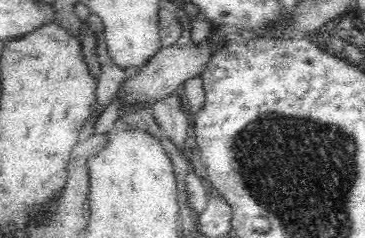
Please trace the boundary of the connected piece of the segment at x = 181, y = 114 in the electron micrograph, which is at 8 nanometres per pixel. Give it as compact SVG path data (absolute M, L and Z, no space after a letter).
M177 93L158 101L153 107L153 116L164 135L178 148L178 152L184 155L184 142L188 133L191 133L191 128L188 125L189 115L183 111Z

